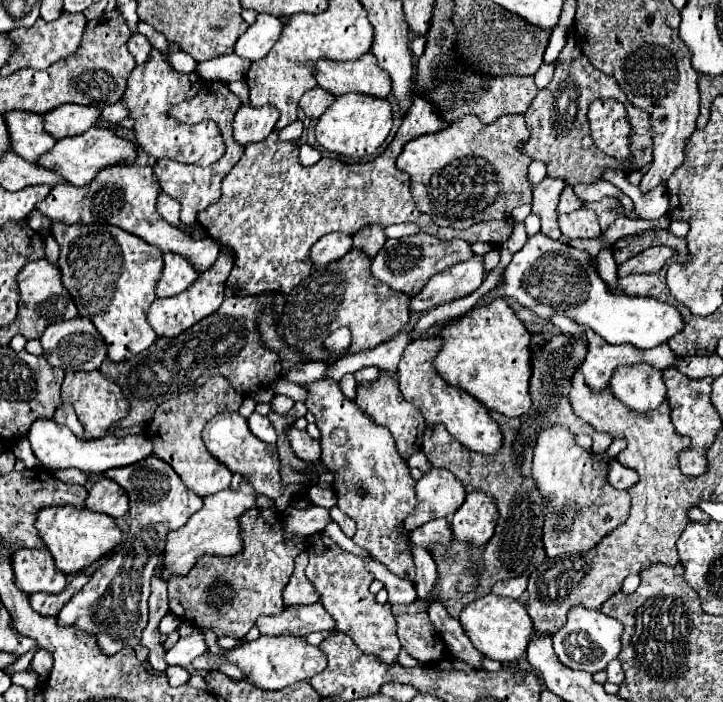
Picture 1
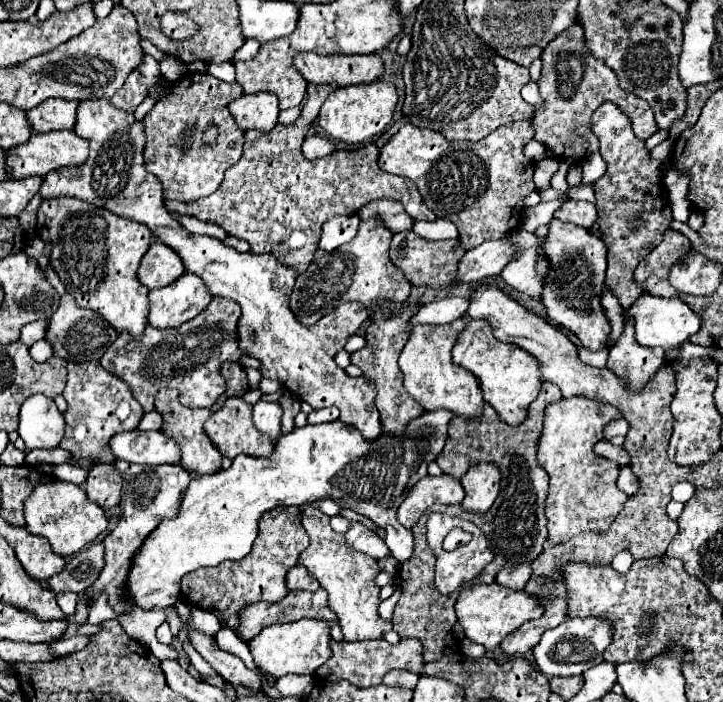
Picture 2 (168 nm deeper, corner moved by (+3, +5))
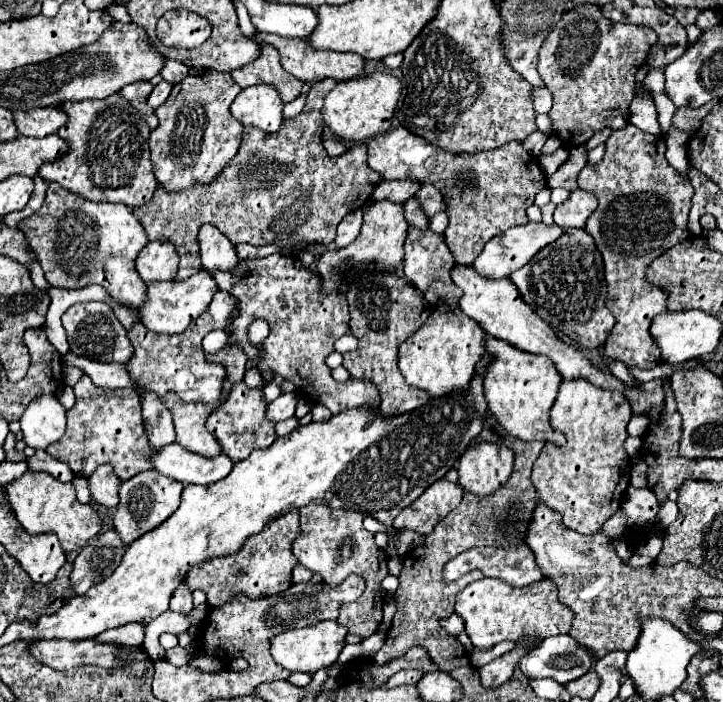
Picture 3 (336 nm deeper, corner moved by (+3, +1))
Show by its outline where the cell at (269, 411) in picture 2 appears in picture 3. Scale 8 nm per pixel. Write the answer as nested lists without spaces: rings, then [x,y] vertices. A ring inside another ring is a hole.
[[[283,393],[279,395],[273,403],[267,403],[267,411],[265,417],[273,423],[277,421],[285,421],[289,417],[295,415],[295,405],[297,405],[297,393]]]

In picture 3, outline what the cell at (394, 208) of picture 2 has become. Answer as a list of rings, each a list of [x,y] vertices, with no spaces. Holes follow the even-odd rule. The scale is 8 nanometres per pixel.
[[[409,199],[403,203],[403,211],[405,211],[405,221],[411,225],[411,227],[419,227],[419,229],[427,229],[429,225],[429,219],[425,219],[425,215],[421,215],[419,207],[417,207],[417,199]]]

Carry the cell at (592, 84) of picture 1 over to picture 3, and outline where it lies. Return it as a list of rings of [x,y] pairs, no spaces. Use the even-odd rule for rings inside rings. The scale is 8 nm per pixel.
[[[597,5],[577,7],[577,9],[573,9],[573,11],[567,11],[567,13],[561,17],[561,21],[555,25],[555,29],[547,35],[545,43],[541,45],[541,51],[539,51],[539,75],[541,75],[543,83],[545,83],[545,87],[553,93],[553,107],[551,107],[551,111],[549,111],[551,133],[561,139],[563,147],[571,149],[571,147],[577,147],[577,145],[585,145],[597,131],[601,131],[601,129],[605,129],[605,127],[609,127],[609,129],[621,129],[621,127],[627,127],[627,125],[629,125],[629,117],[631,117],[629,105],[631,105],[631,99],[633,99],[633,95],[635,95],[635,93],[633,93],[633,89],[635,89],[635,65],[639,65],[639,63],[645,59],[645,55],[647,55],[649,47],[655,43],[655,39],[657,39],[657,35],[655,35],[649,27],[645,27],[645,25],[609,23],[609,19],[605,19],[603,15],[597,15]]]

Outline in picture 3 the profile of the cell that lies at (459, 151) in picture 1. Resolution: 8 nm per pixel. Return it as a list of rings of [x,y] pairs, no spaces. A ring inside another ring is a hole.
[[[397,127],[369,141],[369,167],[379,171],[383,179],[409,179],[435,185],[445,201],[449,227],[445,243],[459,265],[471,265],[481,247],[503,231],[525,225],[529,219],[525,209],[533,205],[535,195],[547,187],[539,161],[531,157],[521,141],[509,141],[493,151],[479,153],[447,153],[441,147]]]

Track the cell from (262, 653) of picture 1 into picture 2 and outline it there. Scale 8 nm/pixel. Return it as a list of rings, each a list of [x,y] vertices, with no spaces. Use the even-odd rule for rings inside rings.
[[[301,619],[287,625],[271,625],[263,629],[251,643],[251,655],[255,659],[255,665],[265,669],[267,673],[275,677],[283,677],[289,673],[297,675],[313,675],[329,657],[331,657],[331,633],[327,621],[315,621],[315,619]]]

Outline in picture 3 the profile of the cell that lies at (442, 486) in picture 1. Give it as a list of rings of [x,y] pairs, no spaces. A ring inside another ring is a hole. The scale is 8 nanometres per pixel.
[[[439,479],[437,483],[429,485],[417,501],[405,507],[395,517],[393,525],[397,529],[409,529],[421,535],[429,535],[435,523],[461,503],[461,497],[463,489],[459,487],[459,483],[449,483],[445,479]]]

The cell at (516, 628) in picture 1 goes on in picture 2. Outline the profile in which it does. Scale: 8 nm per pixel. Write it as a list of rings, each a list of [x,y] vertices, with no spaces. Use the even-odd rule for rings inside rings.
[[[481,583],[481,585],[461,589],[455,603],[455,613],[457,613],[457,621],[465,629],[465,637],[483,645],[487,651],[493,651],[501,645],[501,641],[511,631],[521,627],[525,621],[539,619],[543,615],[543,607],[537,603],[533,595],[525,591],[513,591],[497,583],[491,583],[491,585]]]

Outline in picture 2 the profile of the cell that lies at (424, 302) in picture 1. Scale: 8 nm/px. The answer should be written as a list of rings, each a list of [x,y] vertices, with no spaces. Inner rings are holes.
[[[501,237],[501,241],[485,241],[463,255],[459,261],[457,279],[461,283],[479,283],[487,277],[495,277],[507,263],[513,261],[515,253],[517,245],[513,245],[507,237]]]

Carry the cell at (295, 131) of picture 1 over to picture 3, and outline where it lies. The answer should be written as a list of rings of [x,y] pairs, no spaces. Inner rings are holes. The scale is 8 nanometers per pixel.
[[[299,95],[295,103],[291,103],[291,105],[287,103],[287,105],[285,105],[285,109],[283,109],[283,117],[285,117],[285,119],[289,119],[289,117],[297,117],[297,115],[301,113],[303,105],[305,105],[305,95]]]

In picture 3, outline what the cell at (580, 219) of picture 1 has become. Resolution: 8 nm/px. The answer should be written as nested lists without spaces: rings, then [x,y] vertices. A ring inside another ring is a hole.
[[[575,189],[565,203],[557,205],[557,209],[553,213],[555,225],[565,227],[565,229],[585,227],[585,221],[595,211],[595,207],[597,207],[597,199],[593,193],[587,193],[583,189]]]

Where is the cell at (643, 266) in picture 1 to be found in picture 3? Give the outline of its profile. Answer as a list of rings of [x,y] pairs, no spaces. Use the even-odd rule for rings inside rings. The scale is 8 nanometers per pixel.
[[[629,125],[621,131],[613,131],[605,141],[605,157],[599,165],[585,165],[579,173],[579,187],[593,193],[599,199],[599,207],[587,219],[585,231],[595,239],[597,249],[603,255],[605,263],[605,281],[607,281],[607,297],[605,307],[615,315],[617,323],[605,341],[607,357],[619,359],[625,365],[635,365],[641,369],[653,369],[661,363],[661,355],[653,341],[649,341],[649,323],[653,315],[667,311],[665,299],[667,295],[645,281],[647,265],[659,257],[669,247],[687,239],[687,215],[691,207],[693,187],[687,179],[677,175],[665,158],[666,145],[662,135],[649,135],[635,125]]]

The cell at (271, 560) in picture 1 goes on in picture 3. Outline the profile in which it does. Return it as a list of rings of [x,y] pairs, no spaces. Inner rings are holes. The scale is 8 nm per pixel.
[[[289,511],[273,521],[269,521],[261,535],[255,535],[253,539],[245,541],[245,551],[241,555],[211,559],[203,563],[201,567],[195,567],[195,571],[189,571],[185,583],[191,591],[201,589],[207,595],[209,607],[221,607],[229,603],[235,595],[243,593],[249,599],[263,599],[277,595],[285,591],[291,585],[291,569],[297,565],[297,557],[293,555],[293,541],[301,535],[299,527],[299,511]],[[217,567],[217,573],[211,569]]]

